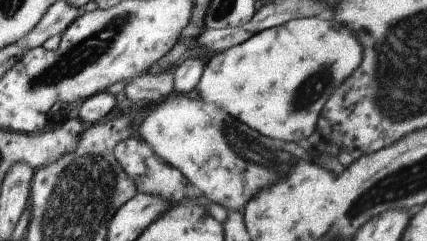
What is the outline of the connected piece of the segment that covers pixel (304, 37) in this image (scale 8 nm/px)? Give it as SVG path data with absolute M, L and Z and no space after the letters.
M301 18L264 30L243 44L213 55L205 64L196 94L206 103L216 104L233 118L238 118L266 137L302 145L316 132L317 120L329 96L359 68L361 62L363 46L351 30L321 18Z

